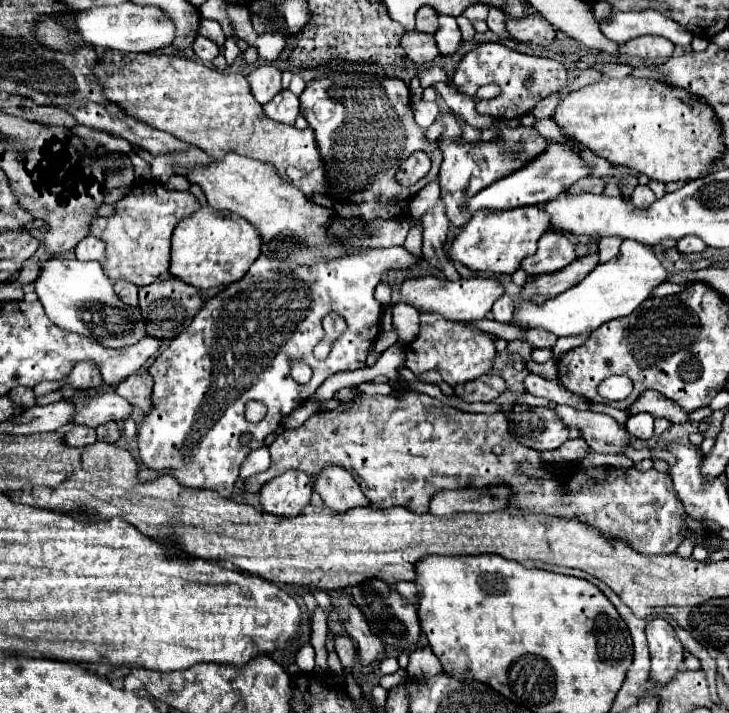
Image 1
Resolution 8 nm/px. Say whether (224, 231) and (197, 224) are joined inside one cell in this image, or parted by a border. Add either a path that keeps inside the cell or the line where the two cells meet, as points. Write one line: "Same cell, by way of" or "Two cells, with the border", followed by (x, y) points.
Same cell, by way of (211, 225)

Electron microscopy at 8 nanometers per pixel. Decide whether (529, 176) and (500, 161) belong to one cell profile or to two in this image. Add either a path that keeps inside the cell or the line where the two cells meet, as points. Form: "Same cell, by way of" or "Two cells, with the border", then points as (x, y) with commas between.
Two cells, with the border (497, 182), (497, 180), (502, 180), (505, 176), (510, 176), (513, 172), (524, 168), (527, 164), (530, 164), (530, 161), (537, 158)

